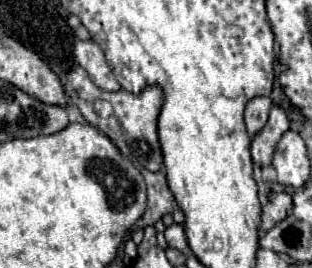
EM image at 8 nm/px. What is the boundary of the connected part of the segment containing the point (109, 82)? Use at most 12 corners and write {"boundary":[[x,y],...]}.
{"boundary":[[76,40],[76,62],[98,88],[118,92],[104,52],[92,40]]}

